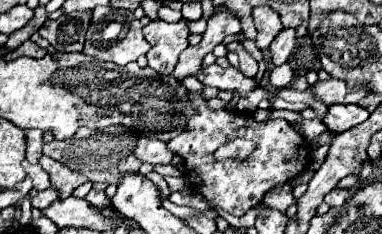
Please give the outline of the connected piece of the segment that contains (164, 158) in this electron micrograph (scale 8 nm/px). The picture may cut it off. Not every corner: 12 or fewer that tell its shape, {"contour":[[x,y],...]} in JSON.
{"contour":[[139,139],[135,155],[151,165],[167,165],[173,153],[157,139]]}

